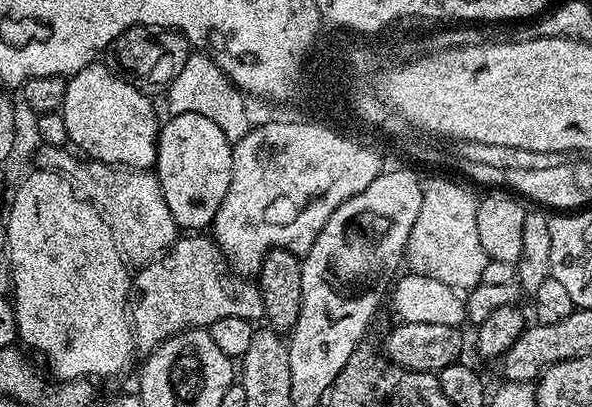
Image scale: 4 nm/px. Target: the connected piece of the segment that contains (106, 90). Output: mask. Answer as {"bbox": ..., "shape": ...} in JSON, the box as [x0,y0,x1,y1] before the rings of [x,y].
{"bbox":[61,64,161,170],"shape":[[[99,64],[86,65],[81,71],[67,77],[67,90],[61,110],[65,119],[67,140],[80,154],[86,155],[92,161],[121,165],[125,169],[150,170],[155,163],[161,128],[160,118],[155,118],[155,109],[151,106],[152,98],[118,76],[110,64]]]}

